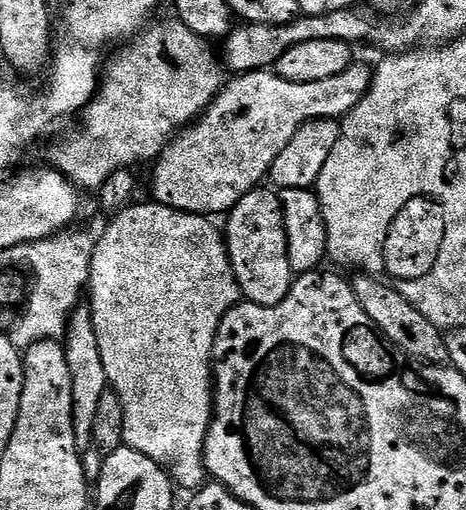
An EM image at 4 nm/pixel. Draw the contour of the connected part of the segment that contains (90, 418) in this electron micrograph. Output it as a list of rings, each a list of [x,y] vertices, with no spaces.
[[[79,306],[69,319],[69,328],[63,337],[63,347],[67,358],[67,370],[71,370],[71,402],[73,403],[73,425],[75,442],[82,452],[81,461],[85,467],[85,476],[90,482],[96,482],[101,473],[102,457],[94,451],[93,431],[95,430],[95,413],[99,398],[109,388],[107,370],[103,370],[103,354],[99,354],[99,338],[95,334],[93,313],[88,307]]]

